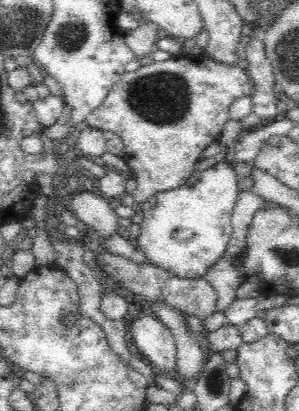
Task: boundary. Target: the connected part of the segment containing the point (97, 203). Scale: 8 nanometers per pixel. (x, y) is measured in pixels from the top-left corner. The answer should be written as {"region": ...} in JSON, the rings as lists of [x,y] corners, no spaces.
{"region":[[[78,190],[69,196],[69,201],[75,217],[92,227],[100,240],[121,231],[109,199],[88,190]]]}

